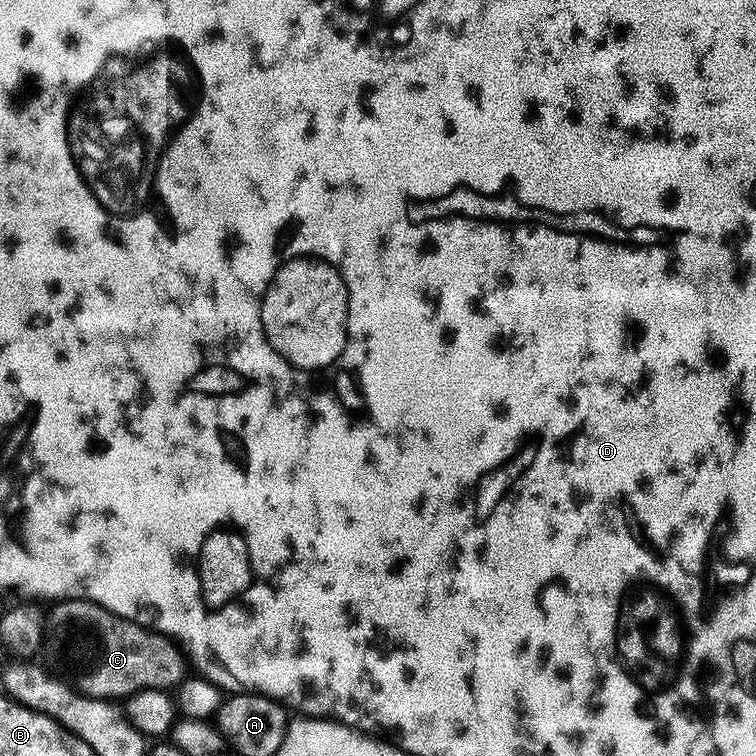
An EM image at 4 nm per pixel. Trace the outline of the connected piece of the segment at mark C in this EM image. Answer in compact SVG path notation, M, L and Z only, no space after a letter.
M61 600L53 603L51 608L48 616L50 627L46 632L46 652L48 648L53 662L61 668L59 671L84 695L116 702L133 696L144 688L175 689L186 678L190 664L185 653L177 641L161 632L116 616L93 600Z

